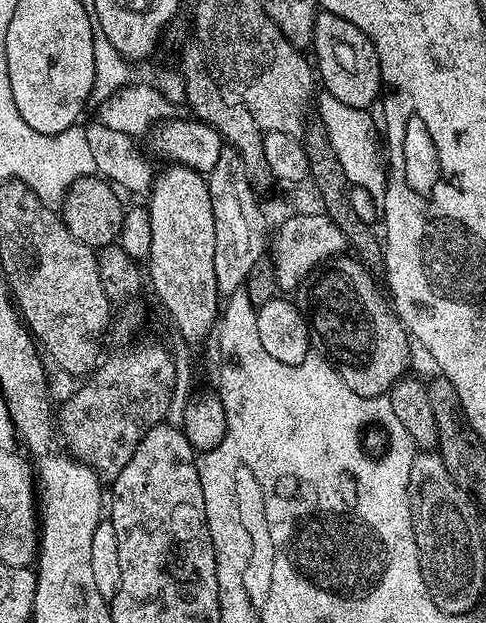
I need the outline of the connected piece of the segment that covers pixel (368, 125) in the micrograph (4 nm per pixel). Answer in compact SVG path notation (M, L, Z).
M326 90L317 94L316 113L317 109L320 123L325 127L329 142L339 156L340 167L343 168L344 175L348 176L351 186L360 187L373 204L380 205L387 194L389 170L380 131L375 127L369 112L341 103Z

